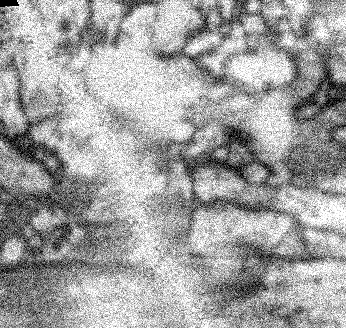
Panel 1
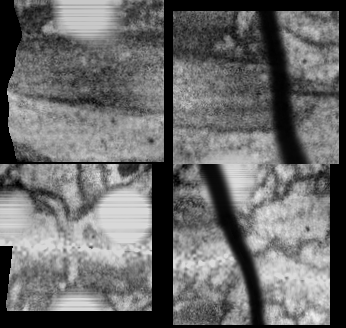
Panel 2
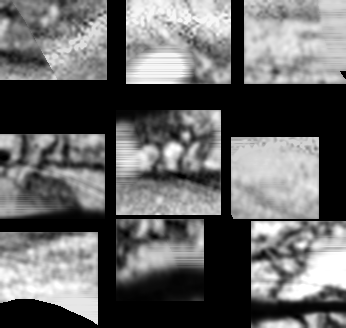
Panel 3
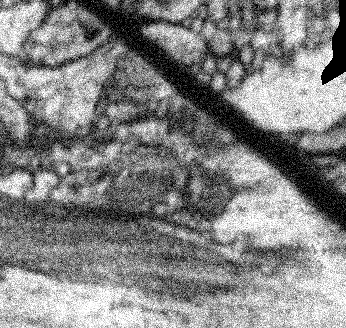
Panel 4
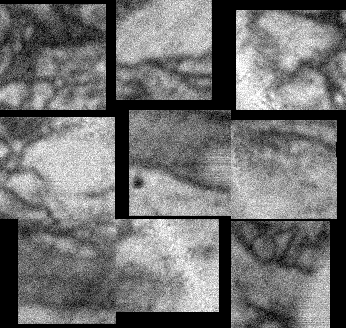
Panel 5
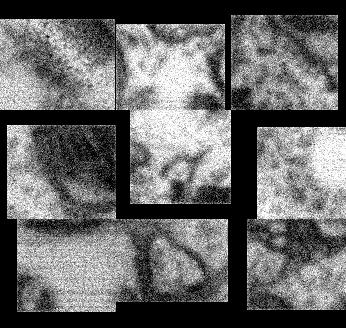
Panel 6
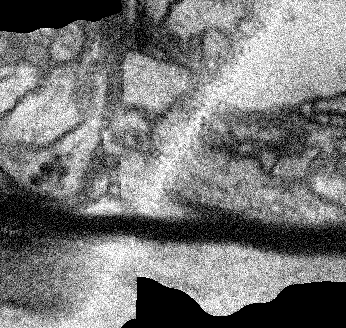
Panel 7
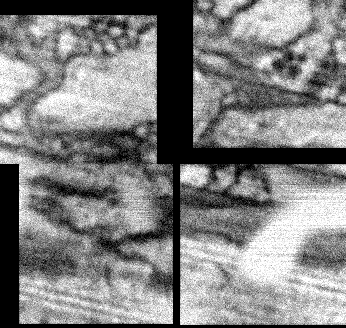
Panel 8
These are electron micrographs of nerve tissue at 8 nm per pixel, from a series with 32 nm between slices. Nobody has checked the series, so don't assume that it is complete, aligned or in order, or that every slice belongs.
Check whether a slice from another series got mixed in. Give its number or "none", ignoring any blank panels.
6

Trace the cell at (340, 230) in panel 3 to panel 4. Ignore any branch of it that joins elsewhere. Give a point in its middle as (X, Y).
(236, 74)

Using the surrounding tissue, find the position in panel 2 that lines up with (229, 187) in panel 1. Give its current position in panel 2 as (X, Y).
(292, 19)

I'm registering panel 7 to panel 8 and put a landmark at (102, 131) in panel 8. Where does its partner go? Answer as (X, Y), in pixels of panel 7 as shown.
(268, 112)

